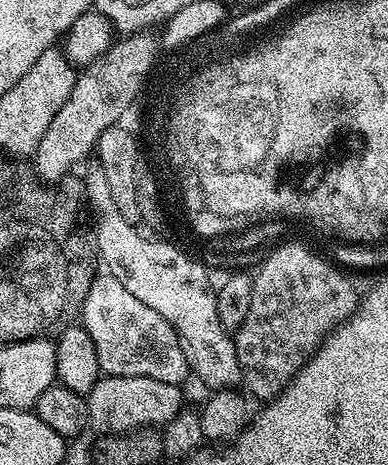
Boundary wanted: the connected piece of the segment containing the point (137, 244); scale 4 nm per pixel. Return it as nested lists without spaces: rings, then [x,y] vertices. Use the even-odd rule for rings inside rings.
[[[93,171],[87,177],[87,197],[95,208],[95,241],[93,237],[93,249],[98,260],[106,272],[125,291],[130,291],[135,298],[141,299],[145,307],[153,307],[161,319],[165,319],[175,329],[177,339],[181,343],[181,351],[187,360],[187,368],[195,373],[208,385],[208,390],[230,389],[238,386],[243,379],[243,372],[237,363],[237,347],[234,336],[224,327],[221,319],[217,319],[217,303],[215,302],[215,289],[211,285],[211,277],[207,274],[208,266],[202,260],[194,259],[187,253],[182,253],[175,245],[167,241],[150,241],[142,237],[134,229],[132,222],[121,217],[116,204],[109,197],[109,189],[106,187],[105,175],[99,171]]]

